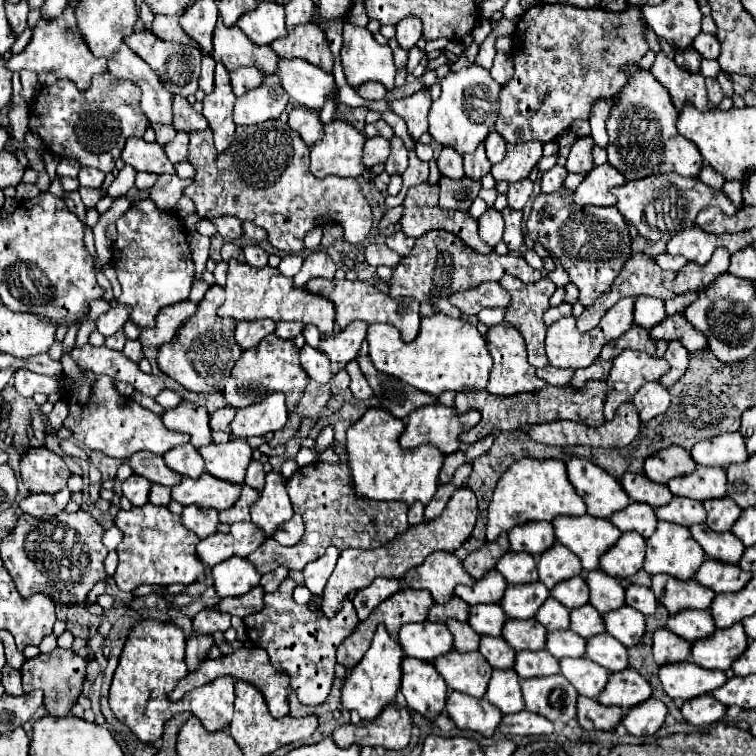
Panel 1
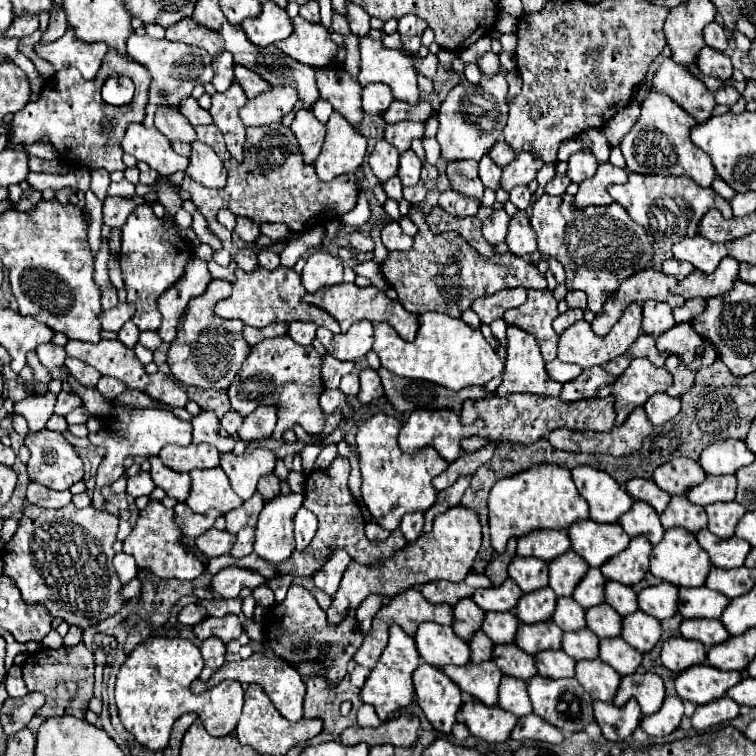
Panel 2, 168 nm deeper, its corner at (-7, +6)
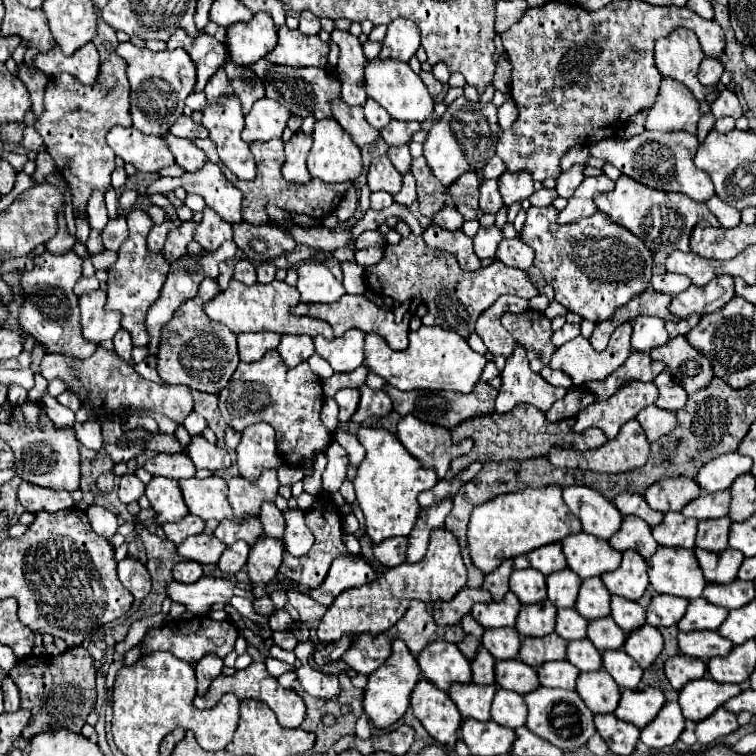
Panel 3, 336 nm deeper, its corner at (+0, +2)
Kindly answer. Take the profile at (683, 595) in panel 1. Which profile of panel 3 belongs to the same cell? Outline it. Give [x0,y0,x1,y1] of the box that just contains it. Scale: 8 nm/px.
[678,597,728,631]

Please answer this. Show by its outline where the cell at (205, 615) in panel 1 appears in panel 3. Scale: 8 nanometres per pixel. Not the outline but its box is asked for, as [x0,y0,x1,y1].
[140,615,238,665]

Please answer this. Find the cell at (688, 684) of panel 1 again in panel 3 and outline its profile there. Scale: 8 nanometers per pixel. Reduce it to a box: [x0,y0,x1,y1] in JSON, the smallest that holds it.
[680,677,742,723]

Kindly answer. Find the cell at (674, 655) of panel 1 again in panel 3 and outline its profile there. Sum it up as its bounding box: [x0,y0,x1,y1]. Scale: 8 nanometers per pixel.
[664,655,706,691]

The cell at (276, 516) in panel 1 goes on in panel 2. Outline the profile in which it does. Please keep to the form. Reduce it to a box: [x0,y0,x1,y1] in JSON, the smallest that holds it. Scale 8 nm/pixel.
[255,493,303,563]

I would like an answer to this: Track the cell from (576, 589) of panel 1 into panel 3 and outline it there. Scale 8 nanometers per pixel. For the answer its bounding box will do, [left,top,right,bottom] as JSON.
[576,577,610,621]

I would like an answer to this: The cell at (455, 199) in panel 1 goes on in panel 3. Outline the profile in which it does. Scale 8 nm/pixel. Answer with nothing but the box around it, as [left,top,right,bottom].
[432,205,464,231]

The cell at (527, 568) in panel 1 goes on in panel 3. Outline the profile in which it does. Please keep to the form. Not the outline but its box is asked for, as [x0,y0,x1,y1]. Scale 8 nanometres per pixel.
[510,569,546,605]

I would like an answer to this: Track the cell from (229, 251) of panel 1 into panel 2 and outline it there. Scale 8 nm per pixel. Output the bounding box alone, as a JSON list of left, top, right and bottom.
[233,249,257,271]

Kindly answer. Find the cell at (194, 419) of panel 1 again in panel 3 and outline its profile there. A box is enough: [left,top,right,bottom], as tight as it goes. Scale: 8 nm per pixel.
[188,435,232,471]

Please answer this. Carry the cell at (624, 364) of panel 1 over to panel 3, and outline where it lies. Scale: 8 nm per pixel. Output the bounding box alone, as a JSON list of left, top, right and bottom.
[574,381,658,439]

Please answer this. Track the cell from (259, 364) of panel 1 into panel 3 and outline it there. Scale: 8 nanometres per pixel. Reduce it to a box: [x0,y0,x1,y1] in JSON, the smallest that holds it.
[218,351,332,467]

